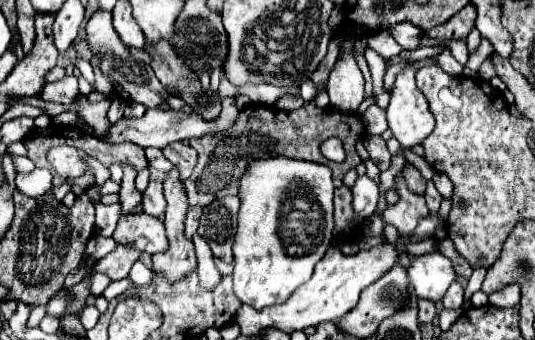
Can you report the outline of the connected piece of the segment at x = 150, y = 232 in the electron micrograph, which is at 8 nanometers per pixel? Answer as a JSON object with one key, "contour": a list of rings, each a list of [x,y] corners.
{"contour":[[[128,214],[124,216],[116,230],[114,230],[116,242],[130,242],[138,250],[148,254],[158,254],[168,250],[168,240],[164,234],[164,224],[148,214]]]}

